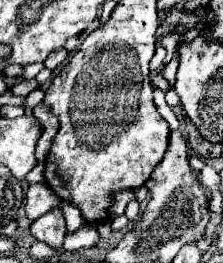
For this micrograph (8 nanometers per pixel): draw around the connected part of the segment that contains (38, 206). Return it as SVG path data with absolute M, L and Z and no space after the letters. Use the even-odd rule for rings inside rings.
M34 183L26 191L26 217L30 221L42 217L44 213L56 209L60 205L60 199L48 189L46 183Z

